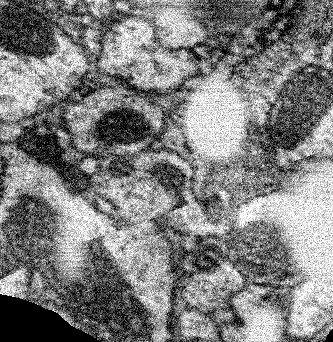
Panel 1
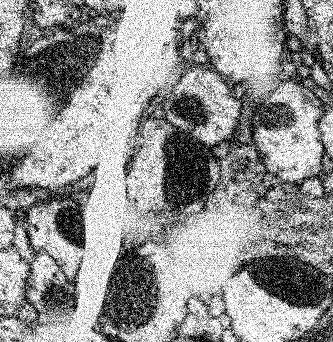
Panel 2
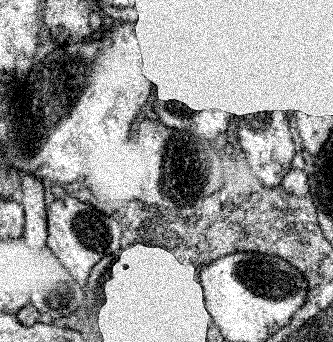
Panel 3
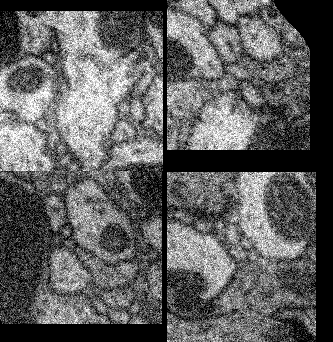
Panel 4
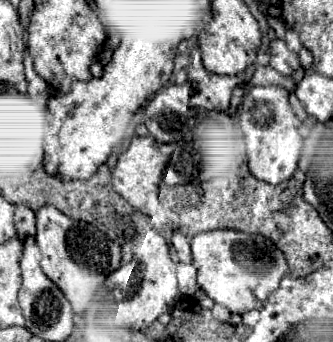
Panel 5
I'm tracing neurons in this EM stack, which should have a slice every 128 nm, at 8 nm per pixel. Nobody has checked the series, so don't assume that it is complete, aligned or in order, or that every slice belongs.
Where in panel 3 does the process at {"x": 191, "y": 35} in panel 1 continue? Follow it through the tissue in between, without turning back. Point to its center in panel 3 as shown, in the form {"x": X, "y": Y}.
{"x": 315, "y": 120}

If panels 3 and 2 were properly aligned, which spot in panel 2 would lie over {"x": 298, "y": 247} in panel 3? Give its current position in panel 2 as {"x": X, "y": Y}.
{"x": 315, "y": 250}

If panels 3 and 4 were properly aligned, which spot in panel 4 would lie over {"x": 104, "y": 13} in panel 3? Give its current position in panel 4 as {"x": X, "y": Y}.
{"x": 137, "y": 126}

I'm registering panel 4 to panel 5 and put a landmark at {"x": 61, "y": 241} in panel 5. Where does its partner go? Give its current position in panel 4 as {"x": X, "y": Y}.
{"x": 194, "y": 52}

